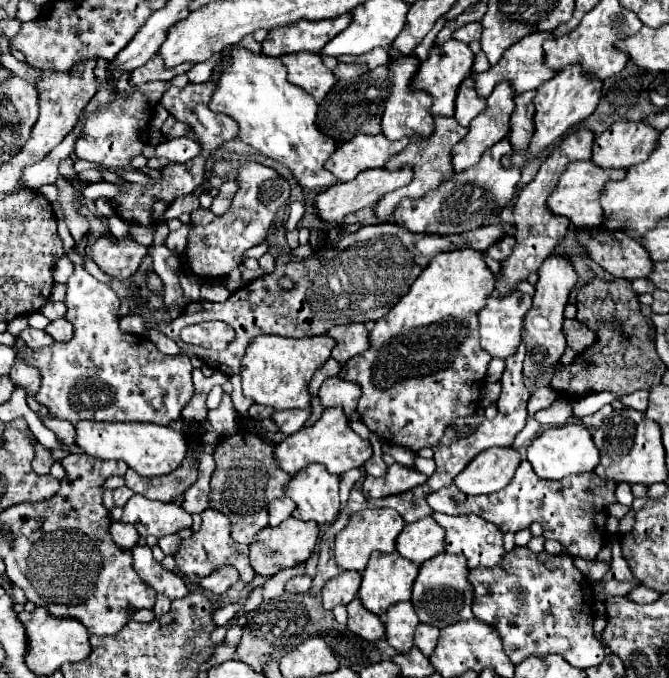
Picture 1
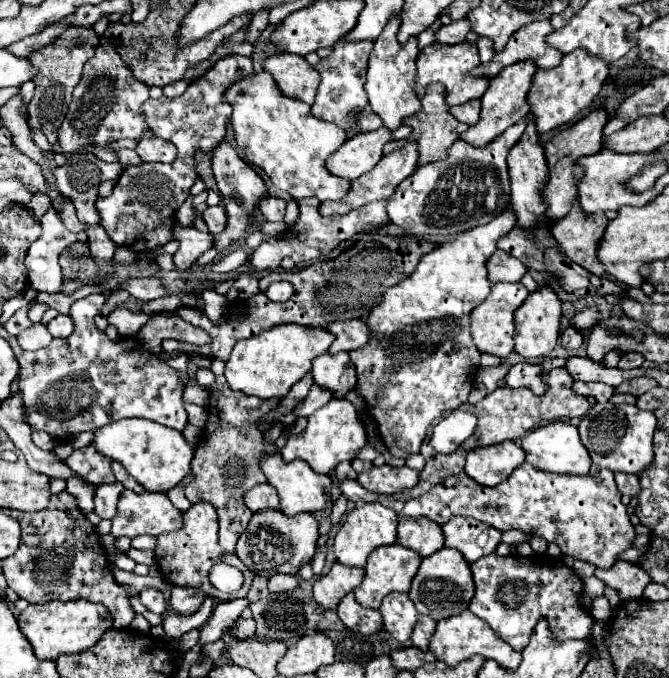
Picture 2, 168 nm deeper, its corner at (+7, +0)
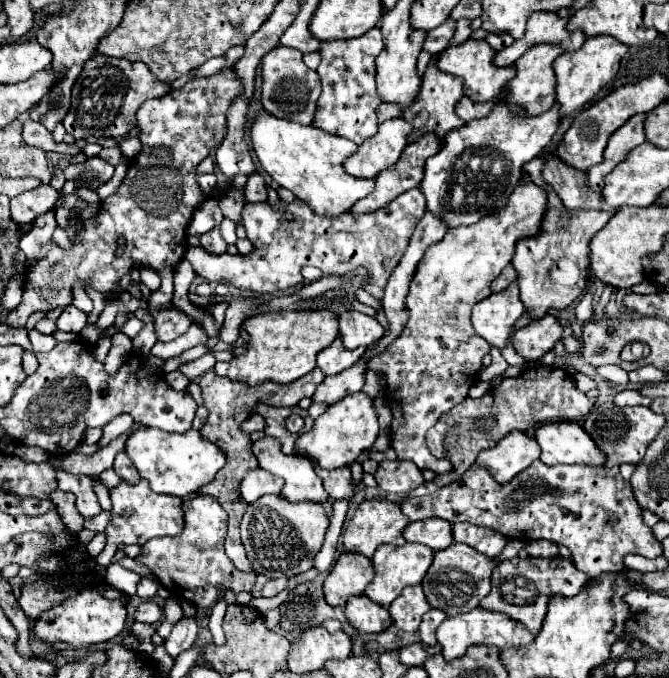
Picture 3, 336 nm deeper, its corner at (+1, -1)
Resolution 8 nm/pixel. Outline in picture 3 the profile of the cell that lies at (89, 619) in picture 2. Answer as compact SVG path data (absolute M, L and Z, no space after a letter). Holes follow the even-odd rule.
M81 590L81 594L73 594L73 598L53 606L47 610L39 620L35 620L33 632L35 636L43 638L45 642L67 642L71 648L79 646L95 646L113 640L123 628L127 618L127 602L121 602L119 598L105 598L101 590Z

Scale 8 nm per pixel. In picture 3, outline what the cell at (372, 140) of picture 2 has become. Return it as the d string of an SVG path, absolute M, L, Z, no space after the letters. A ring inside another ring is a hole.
M403 118L379 124L373 138L367 138L357 154L345 162L345 170L357 178L375 178L381 170L393 166L403 148L407 146L407 136L413 132L413 124Z

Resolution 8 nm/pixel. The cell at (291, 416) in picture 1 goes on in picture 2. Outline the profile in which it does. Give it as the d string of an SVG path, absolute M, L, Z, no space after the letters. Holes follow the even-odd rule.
M313 385L311 391L309 391L309 395L307 395L291 413L293 413L295 417L311 417L319 407L323 407L323 405L329 403L331 399L333 399L331 393L327 393L325 389Z

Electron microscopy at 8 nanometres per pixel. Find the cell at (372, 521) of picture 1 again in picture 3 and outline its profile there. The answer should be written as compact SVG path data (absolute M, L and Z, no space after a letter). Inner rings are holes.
M373 498L373 500L363 500L357 506L355 516L351 518L349 526L343 532L343 546L347 552L359 552L367 558L373 556L375 548L379 544L395 544L395 546L403 546L405 538L403 538L403 530L409 524L409 518L405 518L405 514L401 512L399 504L387 500L387 498Z

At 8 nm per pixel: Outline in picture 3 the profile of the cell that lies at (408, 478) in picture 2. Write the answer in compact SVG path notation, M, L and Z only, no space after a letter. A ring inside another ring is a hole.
M383 460L375 472L375 480L389 494L407 494L425 482L421 470L409 460Z

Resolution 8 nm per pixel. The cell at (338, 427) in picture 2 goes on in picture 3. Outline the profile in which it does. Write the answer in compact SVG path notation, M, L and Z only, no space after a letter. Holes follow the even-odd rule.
M357 392L347 396L345 400L331 404L327 412L315 420L313 428L297 438L297 454L315 458L319 466L327 470L351 466L363 450L369 450L373 446L377 436L379 436L379 422L373 398L367 396L365 392Z

